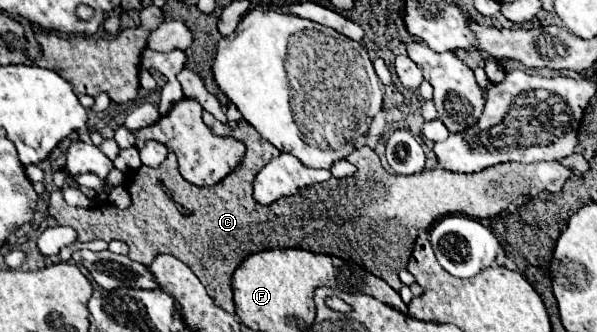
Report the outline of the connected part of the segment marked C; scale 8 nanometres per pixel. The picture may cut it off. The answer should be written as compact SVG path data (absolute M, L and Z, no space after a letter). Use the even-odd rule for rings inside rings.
M203 111L203 121L211 127L211 131L215 135L233 135L237 139L241 139L247 145L247 155L241 163L241 167L237 171L233 171L231 175L227 175L221 183L211 187L197 187L187 183L177 167L177 159L175 155L167 155L167 159L155 169L155 177L151 175L151 167L141 165L131 179L127 181L127 189L131 193L133 205L129 209L117 209L111 203L99 205L99 207L69 207L61 195L61 191L53 191L49 195L49 213L59 221L59 225L69 225L79 233L79 241L93 241L93 239L103 239L103 241L125 241L129 245L129 259L143 263L143 265L151 265L151 261L159 255L159 251L165 251L173 257L177 257L179 261L183 261L197 277L199 281L205 285L209 297L223 307L227 313L235 313L235 303L233 303L233 291L231 291L231 275L233 271L239 267L239 263L243 259L247 259L253 253L265 251L265 249L279 249L279 247L299 247L299 249L307 249L313 253L325 253L325 255L335 255L341 257L345 261L355 261L357 265L365 267L367 271L371 271L375 277L381 277L385 283L389 283L393 289L401 289L401 281L397 271L407 267L407 261L411 257L413 245L415 245L415 231L417 229L429 229L437 219L451 215L451 213L463 213L469 217L477 217L477 219L485 219L485 217L495 217L499 215L503 209L507 209L507 203L521 197L523 191L531 189L531 191L549 191L549 193L559 193L565 185L565 181L573 175L573 169L561 165L559 161L553 163L531 163L531 165L523 165L523 163L501 163L501 165L493 165L487 167L479 173L453 173L449 169L425 169L421 173L415 175L391 175L383 169L379 157L375 155L373 149L369 147L361 147L355 149L347 159L349 163L353 163L357 167L357 173L353 177L347 179L335 179L331 177L325 183L318 183L310 187L300 190L301 195L293 195L293 197L285 197L279 199L275 205L259 205L253 201L253 179L259 173L259 169L263 169L263 165L273 157L279 155L279 151L269 143L263 141L263 137L259 137L259 133L245 123L235 123L235 127L217 121L211 113ZM175 203L179 203L181 207L189 209L189 215L183 215L181 211L177 211Z

